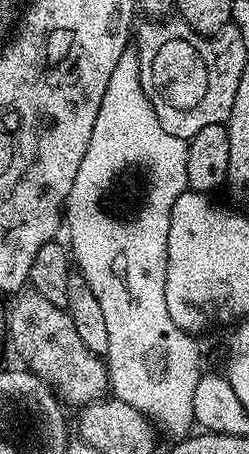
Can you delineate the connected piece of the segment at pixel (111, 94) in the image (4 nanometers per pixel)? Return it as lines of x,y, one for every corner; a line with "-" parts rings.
126,48
121,53
121,58
115,64
115,72
111,72
111,80
107,84
107,92
103,92
103,104
99,104
99,116
95,116
95,128
91,128
91,144
87,144
87,153
83,161
79,163
79,172
75,172
75,184
71,184
69,199
65,202
63,211
63,222
69,226
68,249
71,251
72,261
76,269
87,280
91,286
91,292
95,292
95,300
99,300
103,316
107,323
107,344
109,352
107,365
109,368
109,385
112,397
121,402
131,404
131,408
139,408
149,417
162,431
166,430
173,436
185,436
190,433
189,425
194,425
192,401
194,399
195,386
198,384
203,373
201,367
201,354
197,351
198,339
192,334
186,334
171,320
171,312
167,312
167,296
165,295
165,281
167,280
167,232
171,228
171,208
175,208
175,200
179,200
181,194
187,190
187,142
186,139
171,136
159,124
159,116
151,108
147,96
141,87
139,80
139,60
137,51

